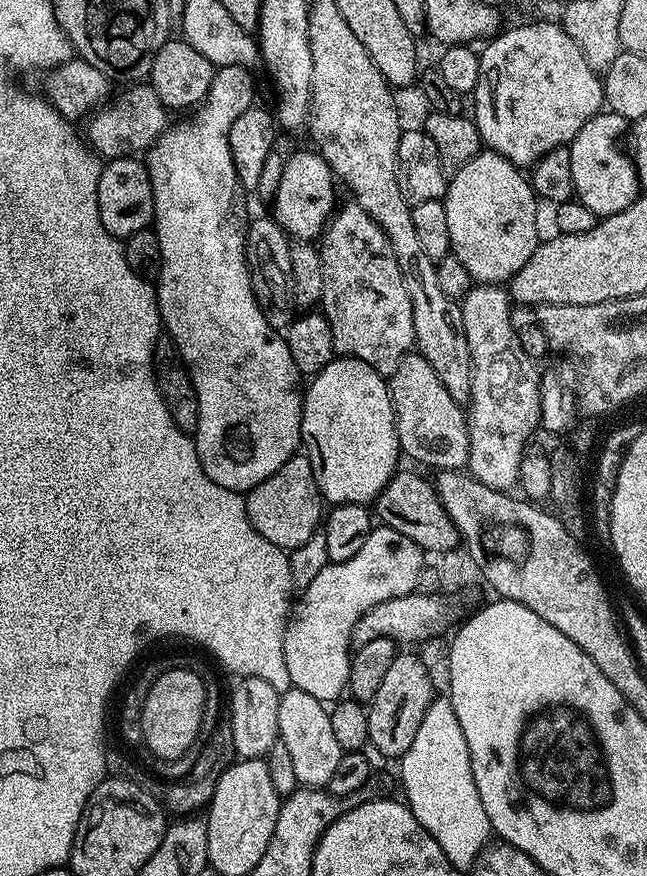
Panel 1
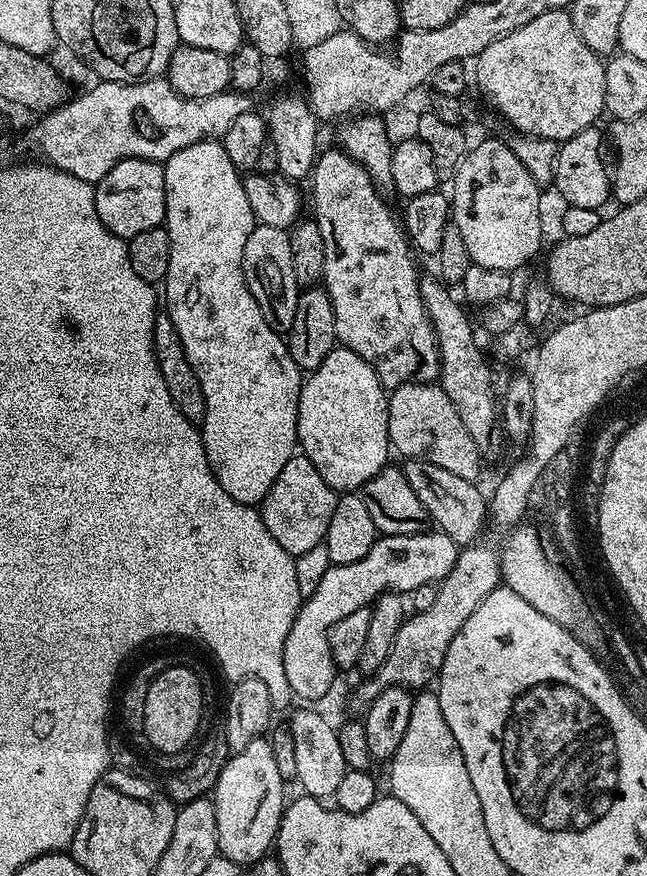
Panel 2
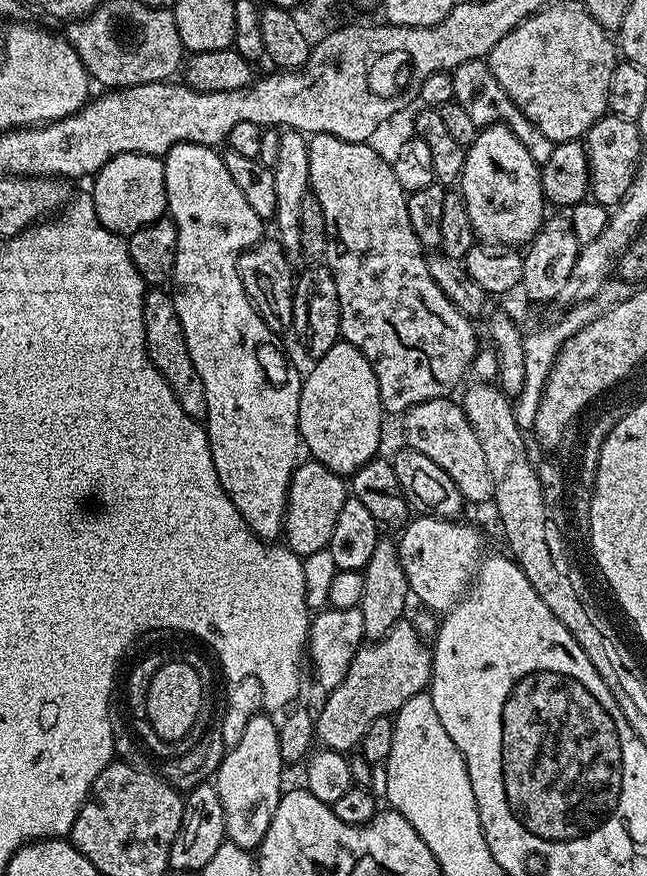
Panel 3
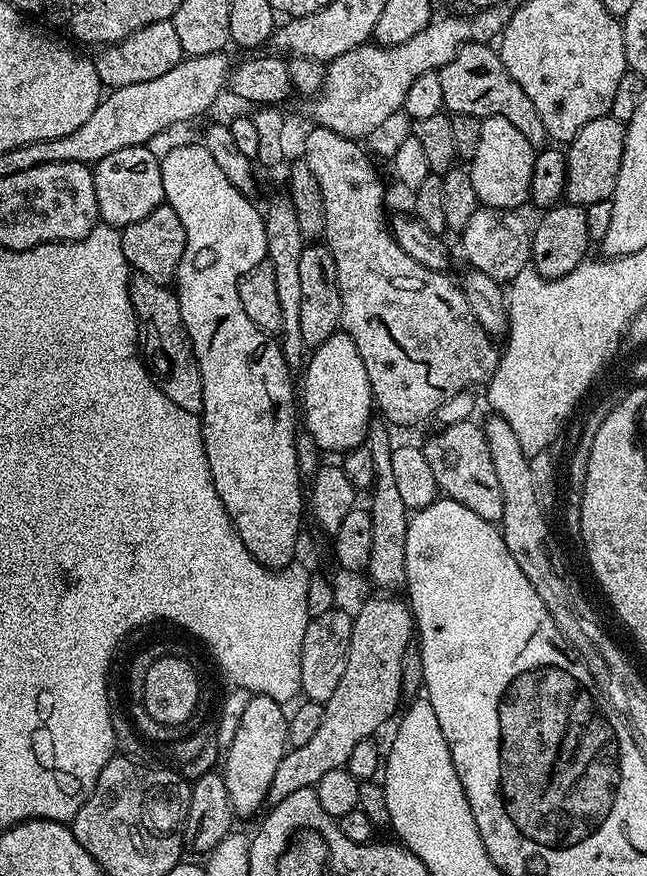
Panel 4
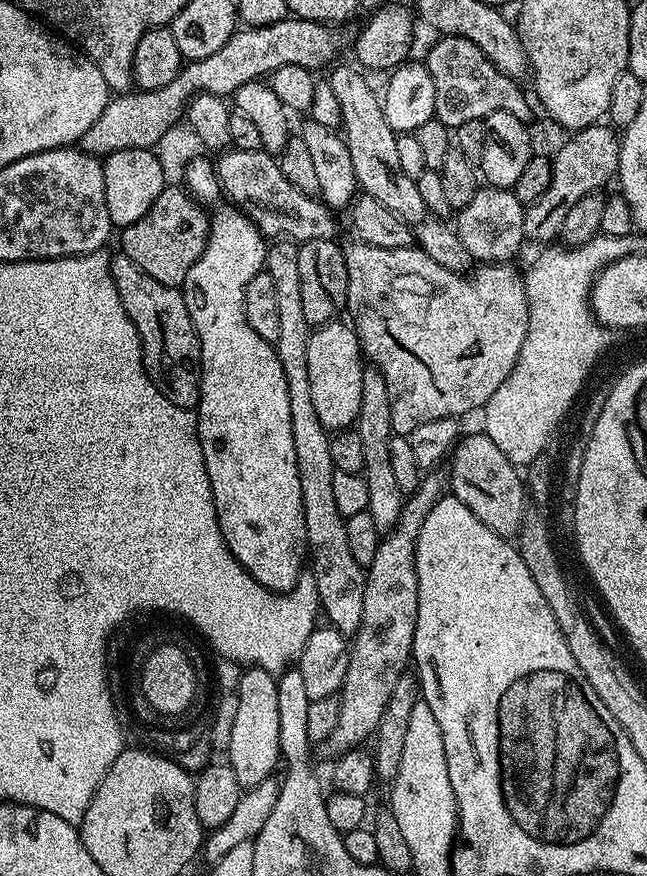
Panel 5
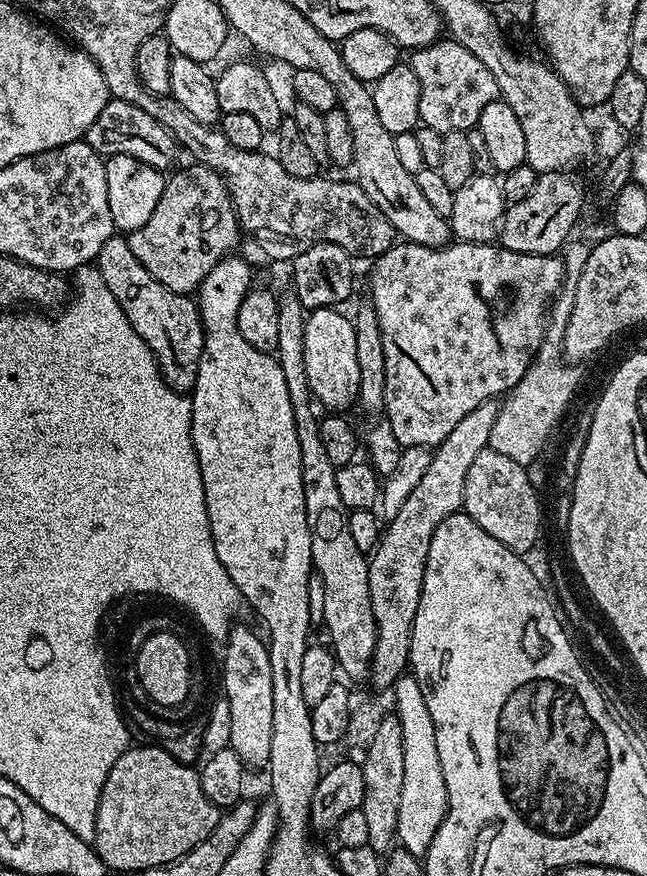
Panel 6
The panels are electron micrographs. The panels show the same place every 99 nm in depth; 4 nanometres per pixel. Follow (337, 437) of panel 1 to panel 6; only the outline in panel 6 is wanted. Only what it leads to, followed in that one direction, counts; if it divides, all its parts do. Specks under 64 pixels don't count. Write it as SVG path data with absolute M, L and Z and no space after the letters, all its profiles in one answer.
M314 308L304 322L306 378L313 397L328 410L353 407L358 394L358 358L354 358L354 326L351 319L336 308Z

